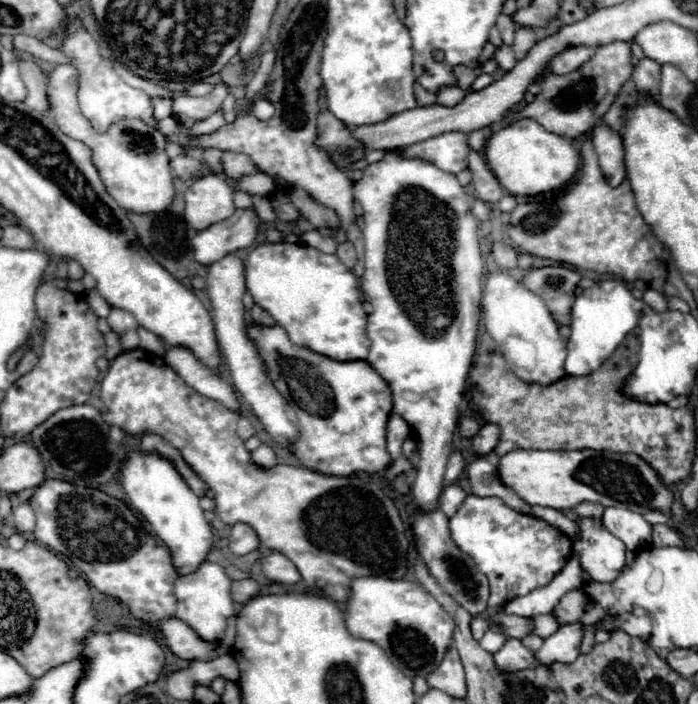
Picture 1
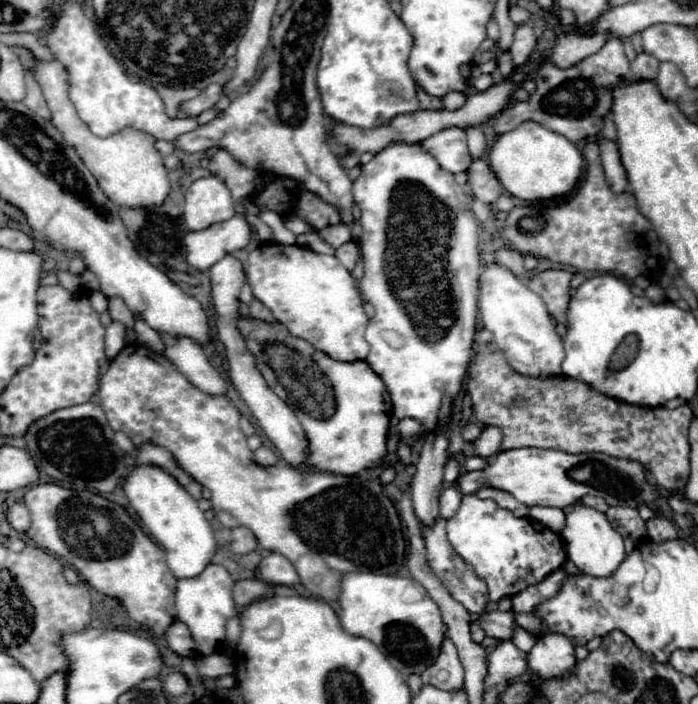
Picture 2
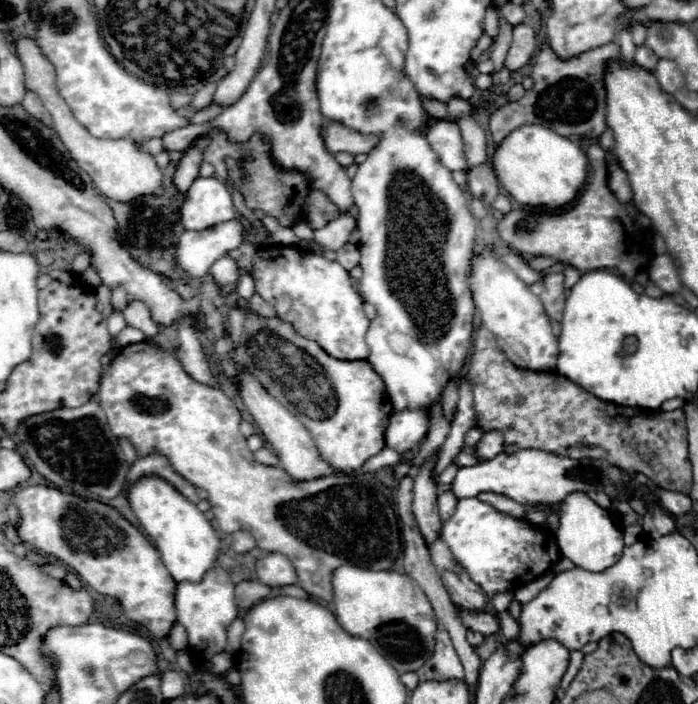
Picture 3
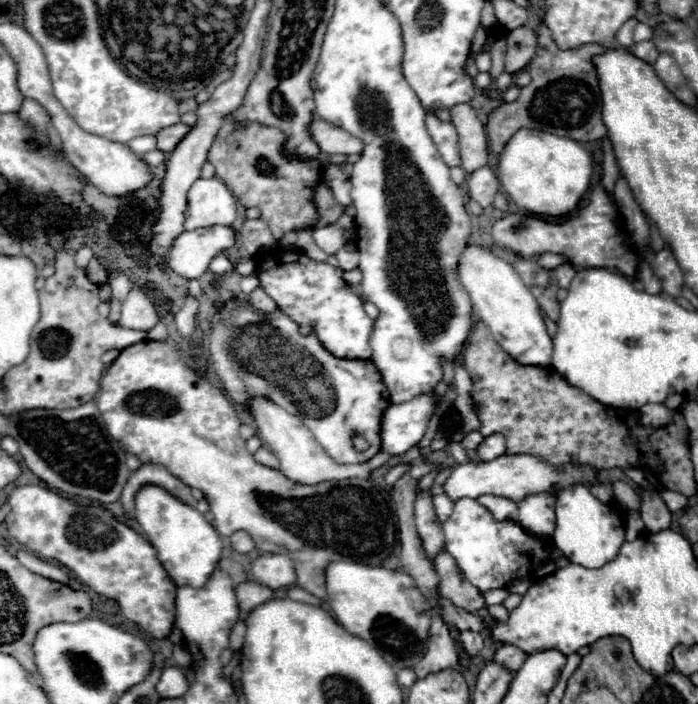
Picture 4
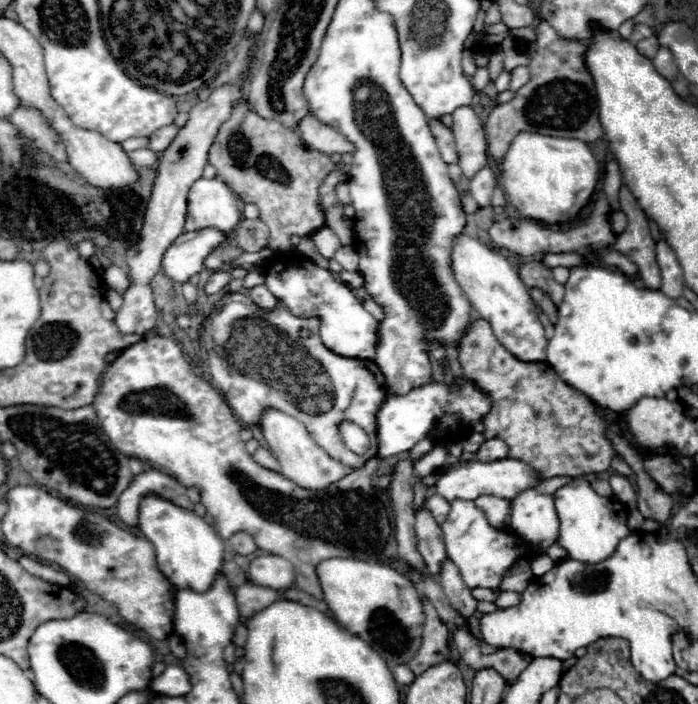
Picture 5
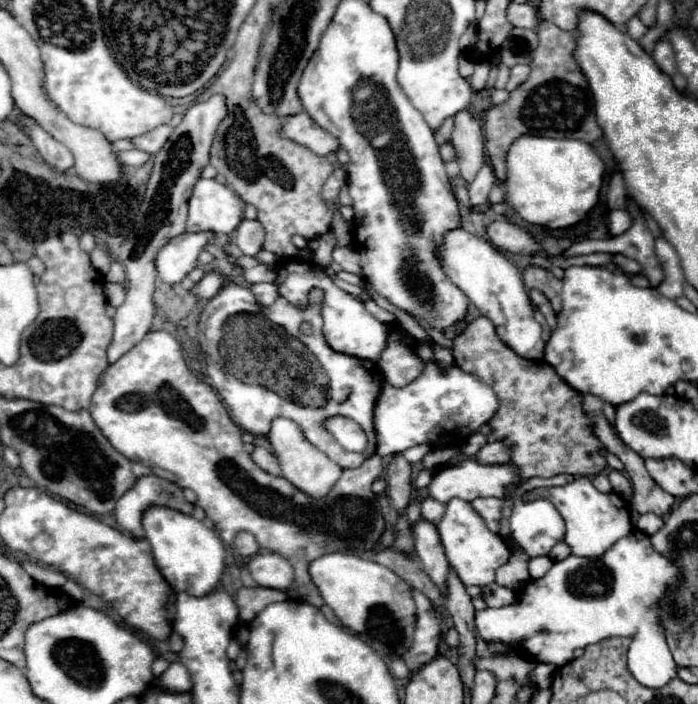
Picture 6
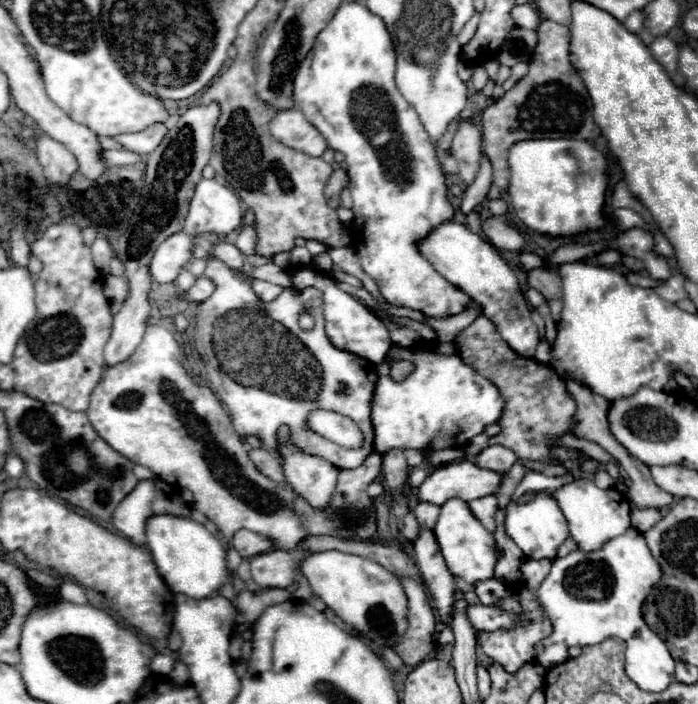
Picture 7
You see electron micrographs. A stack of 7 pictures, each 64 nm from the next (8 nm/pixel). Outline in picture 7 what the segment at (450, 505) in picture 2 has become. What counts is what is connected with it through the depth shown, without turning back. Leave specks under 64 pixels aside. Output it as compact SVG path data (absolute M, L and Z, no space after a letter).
M420 502L414 512L416 512L416 518L418 518L418 522L420 522L422 528L432 528L438 522L440 506L430 504L430 502Z

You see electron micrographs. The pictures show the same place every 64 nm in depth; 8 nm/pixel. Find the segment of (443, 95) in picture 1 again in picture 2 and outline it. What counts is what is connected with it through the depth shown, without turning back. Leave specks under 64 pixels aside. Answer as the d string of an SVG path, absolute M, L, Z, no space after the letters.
M448 92L446 96L442 96L442 104L446 110L458 110L460 106L464 106L464 102L466 102L464 92Z

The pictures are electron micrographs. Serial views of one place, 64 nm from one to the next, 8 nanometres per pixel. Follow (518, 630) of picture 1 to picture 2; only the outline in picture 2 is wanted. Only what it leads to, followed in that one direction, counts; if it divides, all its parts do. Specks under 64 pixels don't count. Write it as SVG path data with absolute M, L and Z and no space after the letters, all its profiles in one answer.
M502 610L486 612L476 622L480 622L484 626L484 632L488 636L494 636L494 638L500 638L500 640L510 640L512 634L514 634L514 628L518 626L514 612L502 612Z

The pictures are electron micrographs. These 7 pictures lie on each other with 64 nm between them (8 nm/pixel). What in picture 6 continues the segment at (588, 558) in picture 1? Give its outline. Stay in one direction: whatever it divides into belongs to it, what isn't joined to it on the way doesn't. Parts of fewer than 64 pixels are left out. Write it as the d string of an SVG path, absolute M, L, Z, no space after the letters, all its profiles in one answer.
M580 476L566 486L538 488L524 494L525 502L536 498L548 498L556 506L556 510L566 522L564 542L572 548L572 554L576 556L600 558L614 542L618 542L622 536L626 536L632 530L628 504L614 492L610 494L598 492L592 486L590 478L586 476Z

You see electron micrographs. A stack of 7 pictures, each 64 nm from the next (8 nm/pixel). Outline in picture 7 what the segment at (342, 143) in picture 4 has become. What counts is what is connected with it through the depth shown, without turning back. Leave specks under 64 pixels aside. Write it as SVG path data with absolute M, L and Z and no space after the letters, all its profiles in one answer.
M298 108L278 112L270 122L270 130L276 140L312 156L322 156L328 148L326 138L304 118Z

